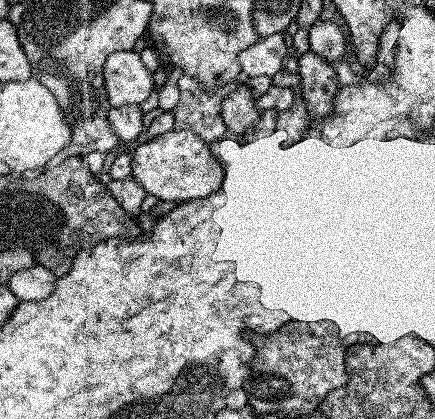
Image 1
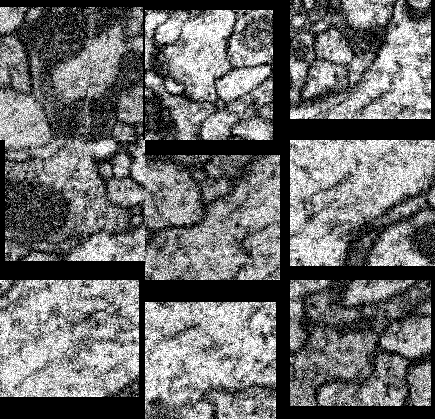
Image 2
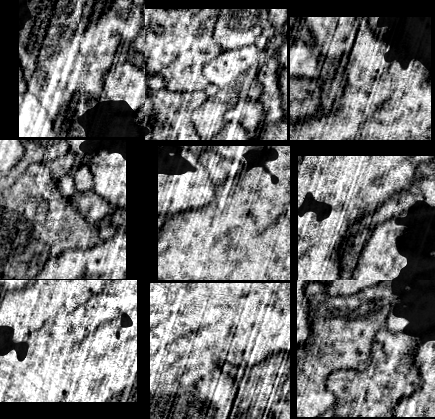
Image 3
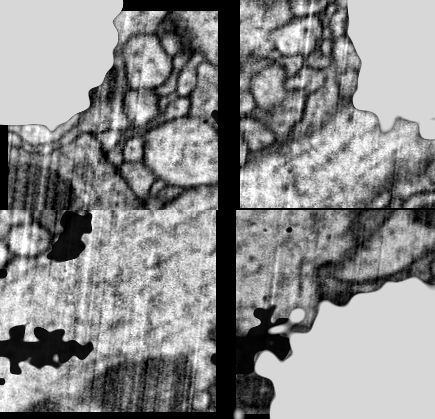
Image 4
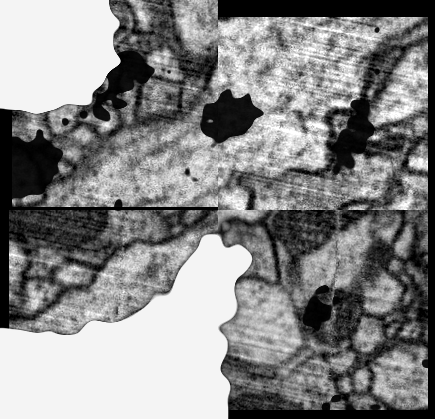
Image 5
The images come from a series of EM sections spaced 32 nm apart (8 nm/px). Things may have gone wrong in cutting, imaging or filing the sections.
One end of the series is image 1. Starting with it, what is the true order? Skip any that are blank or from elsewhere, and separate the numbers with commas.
1, 4, 3, 5, 2

